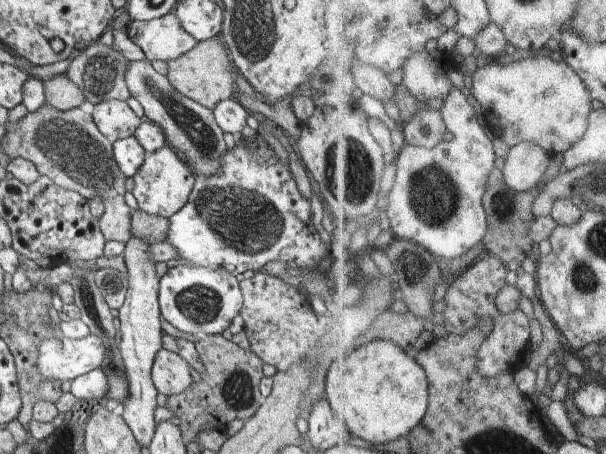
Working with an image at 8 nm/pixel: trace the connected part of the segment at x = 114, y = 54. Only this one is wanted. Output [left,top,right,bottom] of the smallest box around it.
[64,41,131,106]

